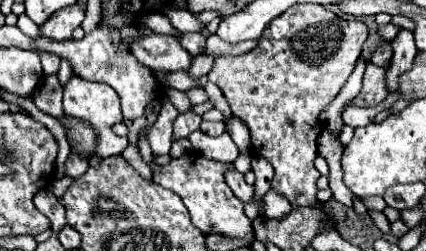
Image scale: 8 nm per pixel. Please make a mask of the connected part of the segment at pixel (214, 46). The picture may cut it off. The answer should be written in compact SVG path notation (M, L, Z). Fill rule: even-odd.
M209 35L207 37L207 43L205 43L205 49L203 49L203 55L211 55L211 57L219 57L219 55L237 55L237 53L245 53L245 51L251 51L257 43L255 41L249 41L249 43L237 43L237 45L231 45L231 43L225 43L221 39L217 39L217 35Z

